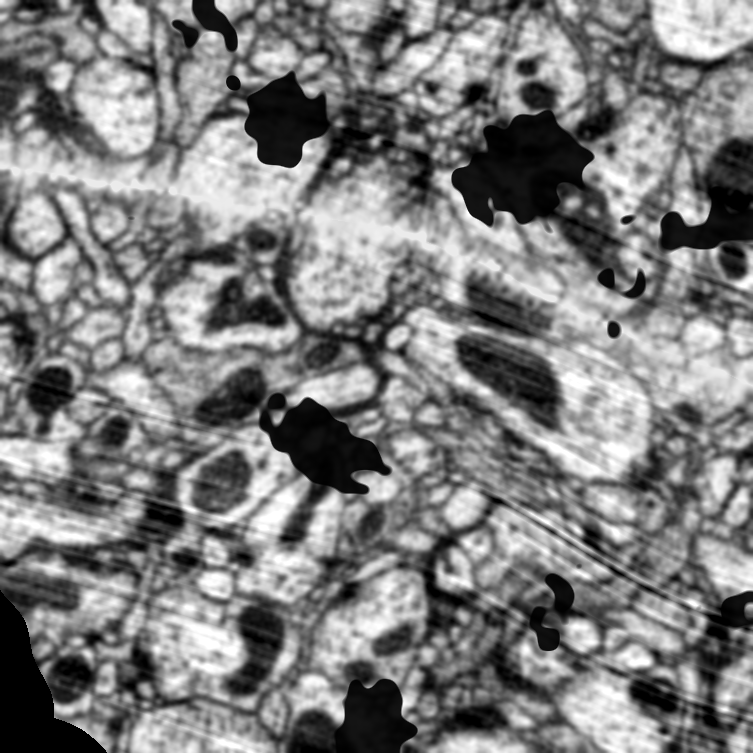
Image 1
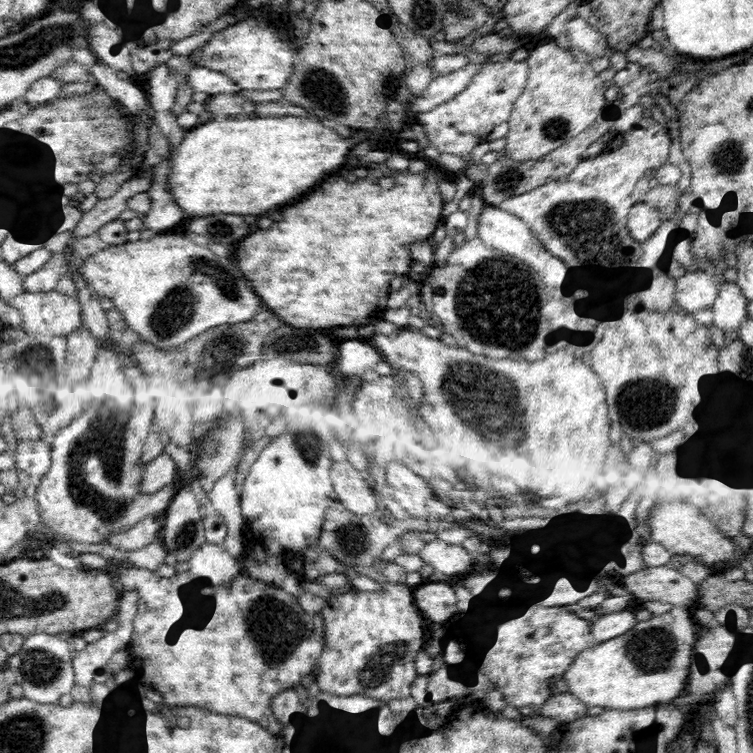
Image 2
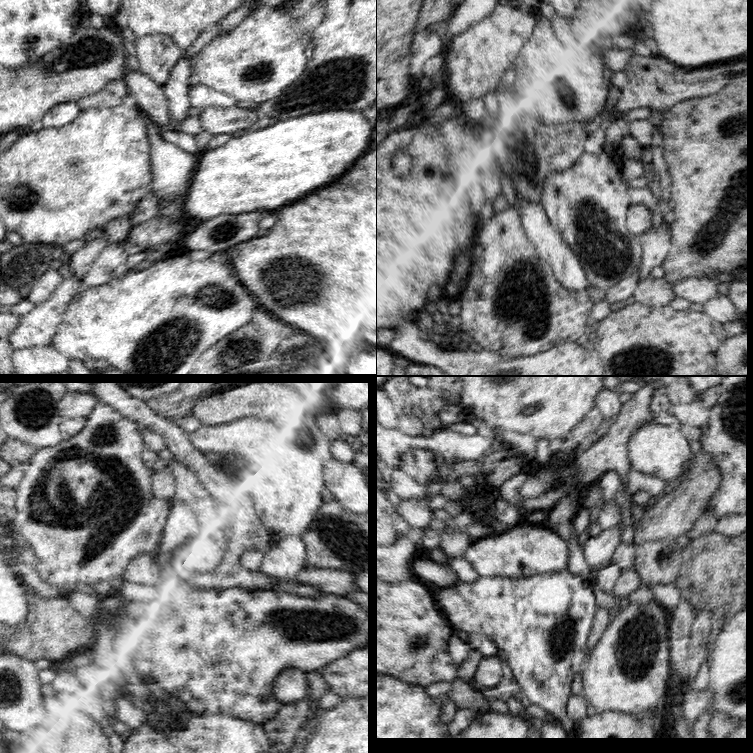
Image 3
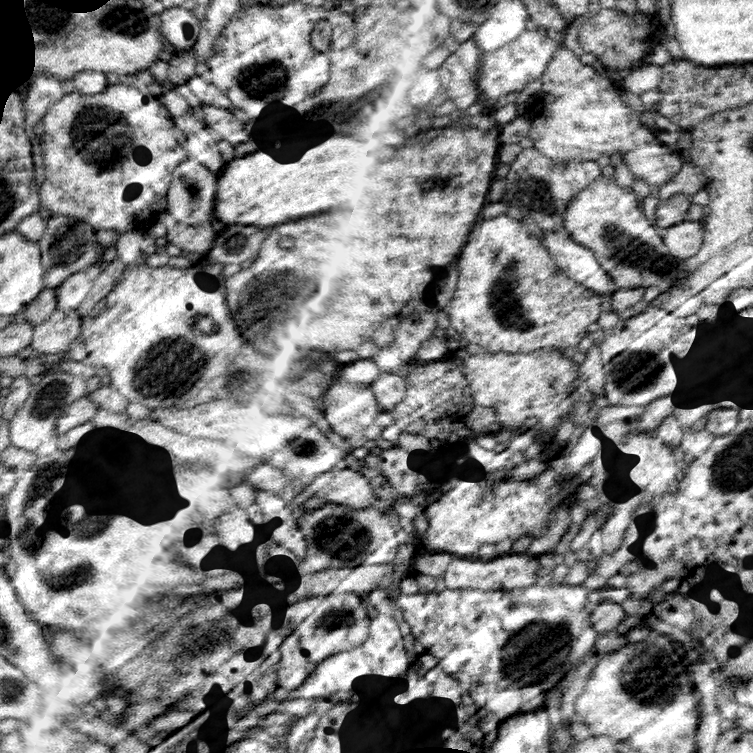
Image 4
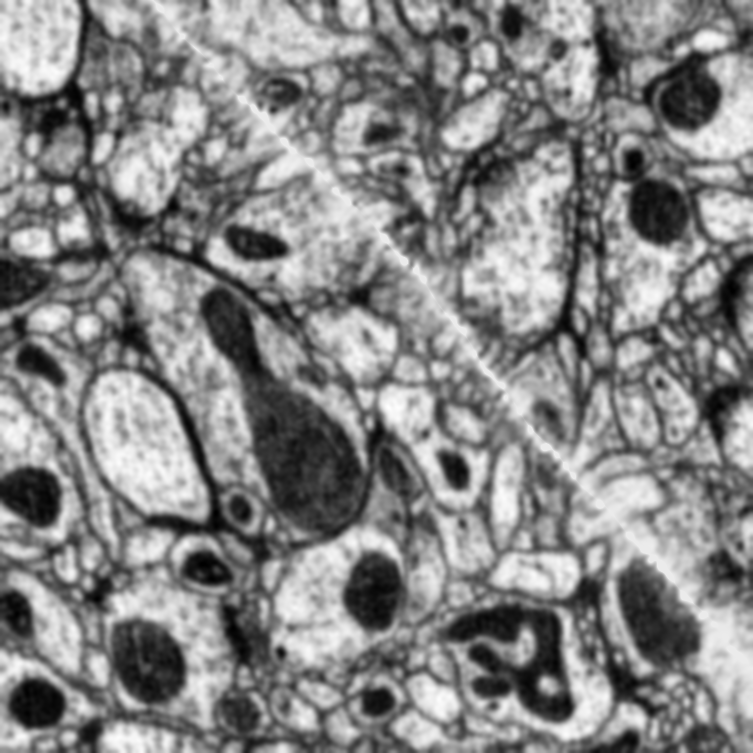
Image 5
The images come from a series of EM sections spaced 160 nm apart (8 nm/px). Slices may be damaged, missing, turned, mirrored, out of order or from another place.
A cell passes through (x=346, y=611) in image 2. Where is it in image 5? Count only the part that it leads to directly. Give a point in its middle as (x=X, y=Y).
(x=680, y=409)

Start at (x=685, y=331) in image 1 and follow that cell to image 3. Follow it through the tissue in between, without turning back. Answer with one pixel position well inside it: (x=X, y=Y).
(x=701, y=291)

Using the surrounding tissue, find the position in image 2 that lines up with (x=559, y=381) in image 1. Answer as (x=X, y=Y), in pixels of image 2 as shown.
(x=534, y=407)

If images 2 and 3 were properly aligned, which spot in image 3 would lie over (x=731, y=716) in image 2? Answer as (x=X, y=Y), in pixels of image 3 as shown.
(x=696, y=717)

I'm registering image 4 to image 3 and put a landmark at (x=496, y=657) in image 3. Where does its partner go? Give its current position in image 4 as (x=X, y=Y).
(x=454, y=666)

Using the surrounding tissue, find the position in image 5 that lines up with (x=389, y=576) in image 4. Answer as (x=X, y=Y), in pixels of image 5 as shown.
(x=580, y=370)

